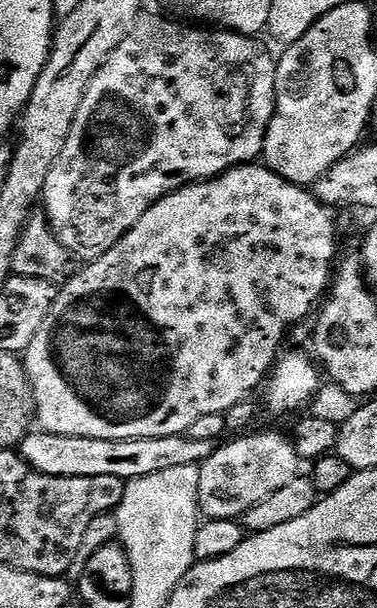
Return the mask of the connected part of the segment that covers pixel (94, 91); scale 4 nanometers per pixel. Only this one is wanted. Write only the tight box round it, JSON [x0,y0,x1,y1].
[42,17,277,239]

